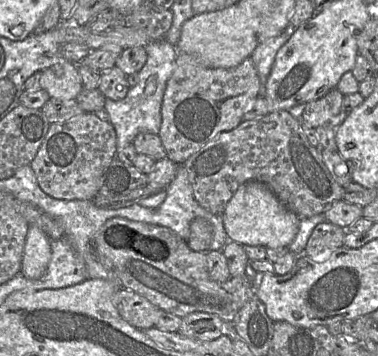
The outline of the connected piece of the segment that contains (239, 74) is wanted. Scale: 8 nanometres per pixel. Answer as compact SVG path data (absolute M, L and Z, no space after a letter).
M179 53L176 68L167 81L161 107L162 123L158 135L165 147L167 157L177 164L184 164L220 133L238 127L243 121L248 103L259 96L259 88L259 76L251 57L233 68L209 68L200 64L195 57Z

